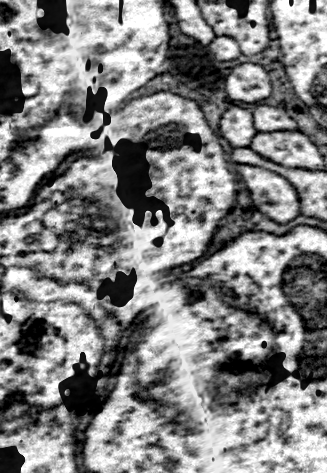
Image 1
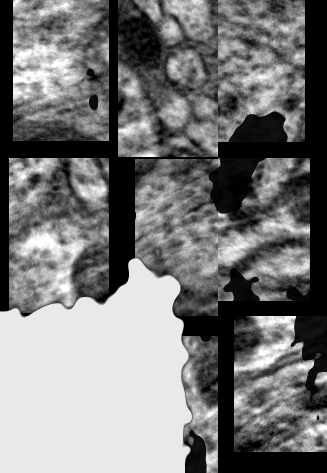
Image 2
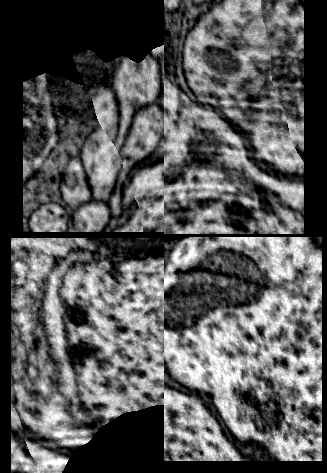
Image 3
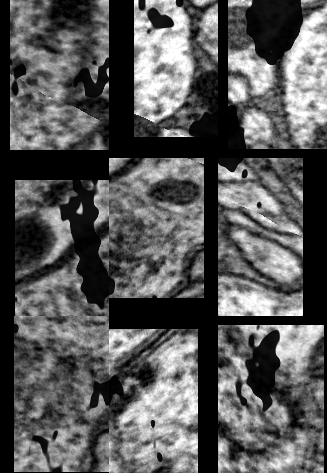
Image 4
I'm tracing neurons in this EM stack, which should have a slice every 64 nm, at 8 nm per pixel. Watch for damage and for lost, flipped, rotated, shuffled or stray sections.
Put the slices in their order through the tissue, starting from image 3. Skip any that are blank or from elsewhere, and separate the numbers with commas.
3, 2, 1, 4

